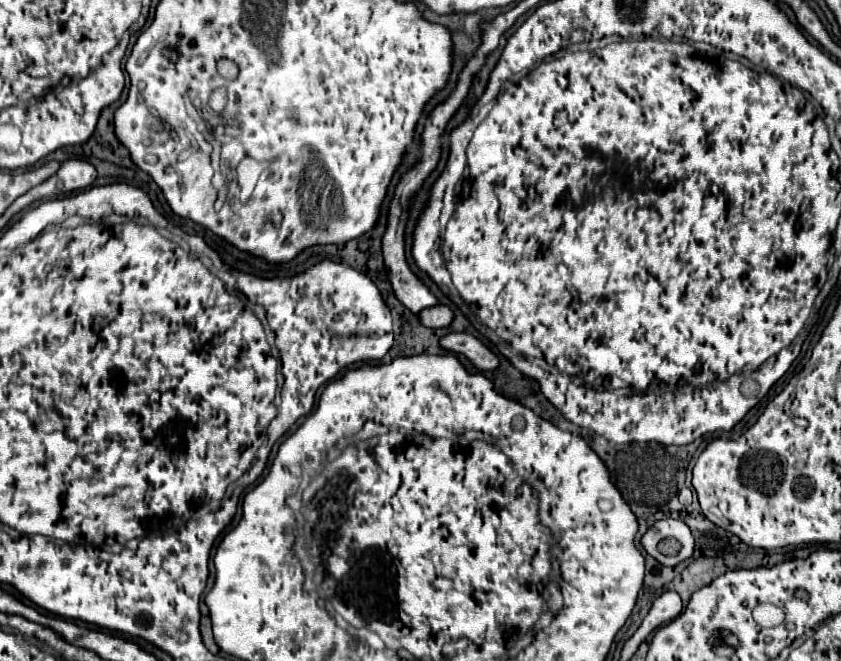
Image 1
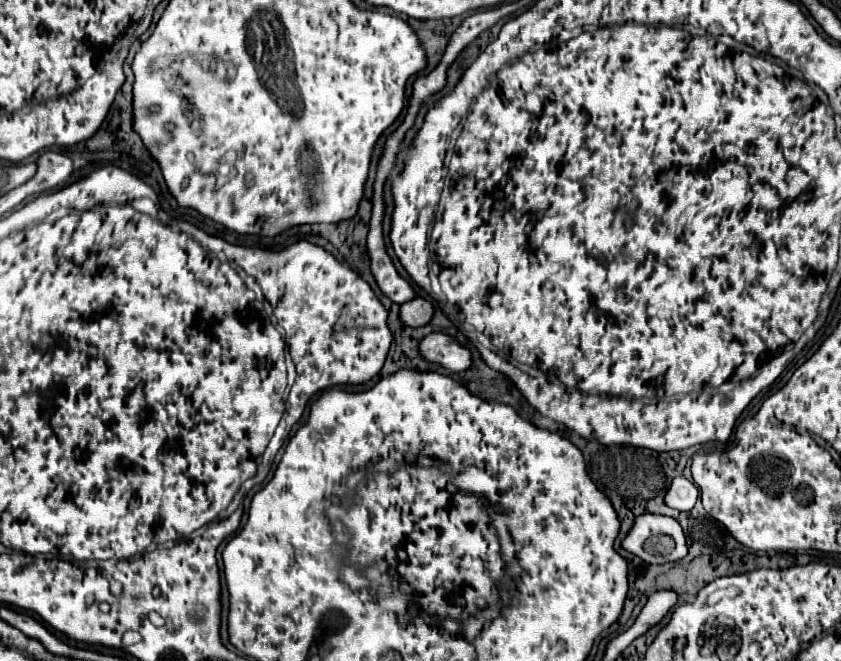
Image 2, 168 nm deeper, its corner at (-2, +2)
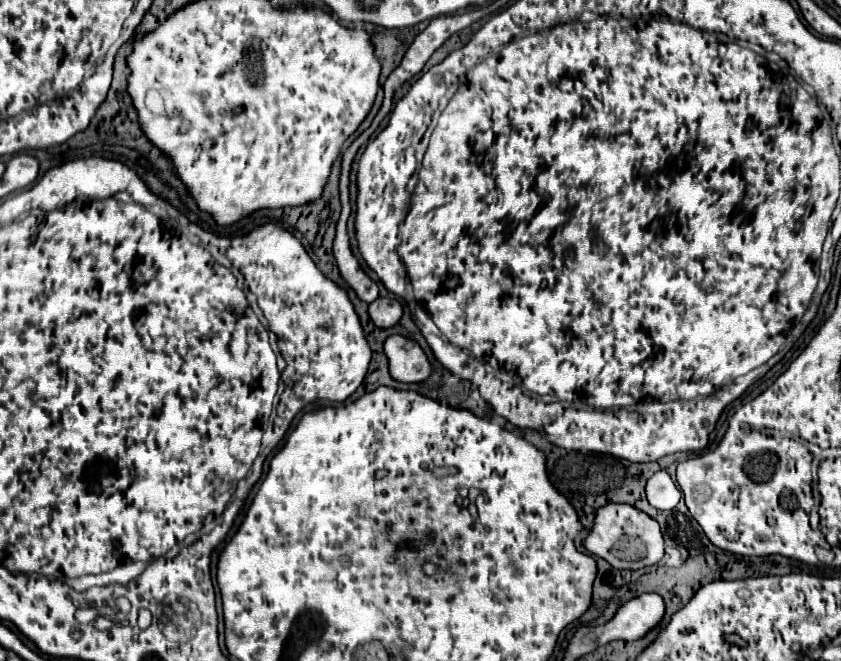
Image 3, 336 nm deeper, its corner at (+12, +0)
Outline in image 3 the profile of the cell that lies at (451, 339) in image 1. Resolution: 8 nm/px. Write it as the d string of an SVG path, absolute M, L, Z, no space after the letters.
M388 335L384 339L384 355L388 357L388 371L394 381L418 383L432 371L420 345L402 335Z

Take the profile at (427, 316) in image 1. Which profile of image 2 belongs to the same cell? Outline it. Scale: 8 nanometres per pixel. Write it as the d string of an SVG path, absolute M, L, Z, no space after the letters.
M416 297L416 299L400 305L400 317L410 327L422 327L422 325L428 325L432 321L434 307L430 301Z

